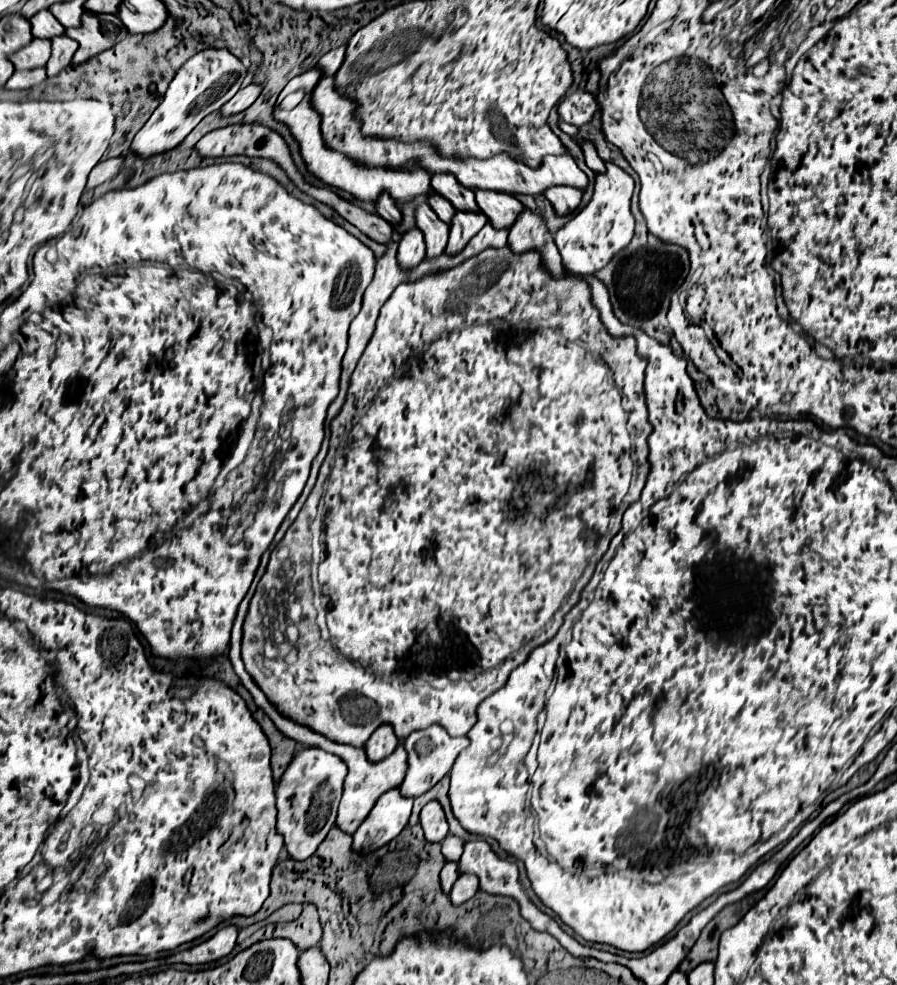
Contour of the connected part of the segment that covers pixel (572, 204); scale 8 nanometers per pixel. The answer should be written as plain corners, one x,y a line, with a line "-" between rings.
553,186
545,190
545,198
553,204
557,216
567,216
571,210
579,208
583,192
571,186

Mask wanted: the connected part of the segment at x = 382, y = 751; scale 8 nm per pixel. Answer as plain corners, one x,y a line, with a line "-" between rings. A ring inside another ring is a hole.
383,724
381,728
377,728
371,738
365,742
365,752
367,752
367,758
371,762
379,762
383,760
385,756
389,756
395,748
397,748
399,740
393,732
393,728
389,724

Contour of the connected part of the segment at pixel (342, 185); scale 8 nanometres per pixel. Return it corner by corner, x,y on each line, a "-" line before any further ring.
313,68
309,72
303,72
299,76
295,76
293,80
289,80
289,84
283,88
283,90
305,90
305,98
293,108
293,110
279,110
275,112
275,120
277,122
285,122
293,134
293,138
299,142
299,148
301,148
301,156
307,164
307,170
317,176
321,182
333,186
333,188
339,188
343,192
349,192
353,194
355,198
363,200
363,202
371,202
375,204
377,202
377,196
381,192
389,192
389,196
393,196
393,200
397,200
397,204
405,204
405,202
411,202
413,198
425,194
429,190
429,172
425,172
423,168
415,168
415,166
409,166
409,168
363,168
355,162
351,162
345,154
341,152
335,152
335,150
329,150
321,138
321,132
319,132
319,124
321,124
321,116
311,108
311,92
315,88
315,84
319,82
321,78
321,70
319,68

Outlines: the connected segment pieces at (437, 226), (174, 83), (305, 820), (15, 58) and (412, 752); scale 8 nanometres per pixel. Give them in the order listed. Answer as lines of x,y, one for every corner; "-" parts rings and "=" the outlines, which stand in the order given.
421,204
417,208
415,214
417,220
417,228
423,232
425,236
425,244
427,244
427,256
429,258
437,258
445,252
447,246
447,234
449,234
449,226
437,218
437,214
429,208
429,204
=
205,48
191,56
175,74
171,80
161,104
157,110
151,114
147,124
137,132
131,148
147,158
151,154
165,152
169,148
175,148
183,142
183,138
211,112
217,112
227,100
235,96
235,92
241,88
245,76
247,76
247,66
233,56
227,48
=
303,748
293,756
289,768
275,786
277,796
277,832
285,836
285,848
293,860
307,860
335,824
341,802
347,766
335,754
321,748
=
33,38
31,44
21,48
19,52
11,54
9,60
13,62
15,70
31,70
31,68
45,66
49,56
51,56
51,40
=
437,724
429,726
429,728
423,728
423,730
415,730
411,732
409,738
403,740
403,746
407,750
407,772
405,772
405,780
403,784
399,786
401,794
403,796
421,796
425,794
431,786
435,786
445,774
449,774
455,758
459,756
459,752
463,748
469,746
469,738
467,736
459,736
459,738
453,738
449,736
449,732

